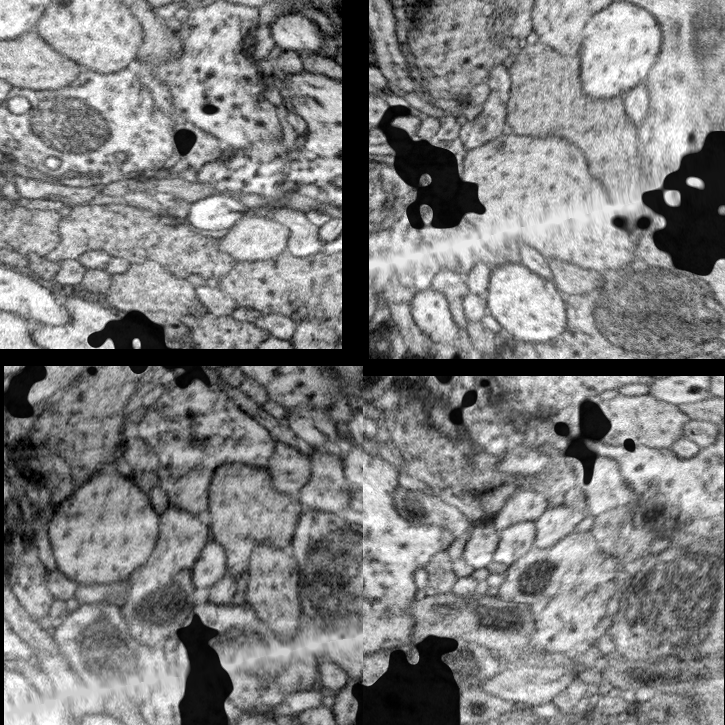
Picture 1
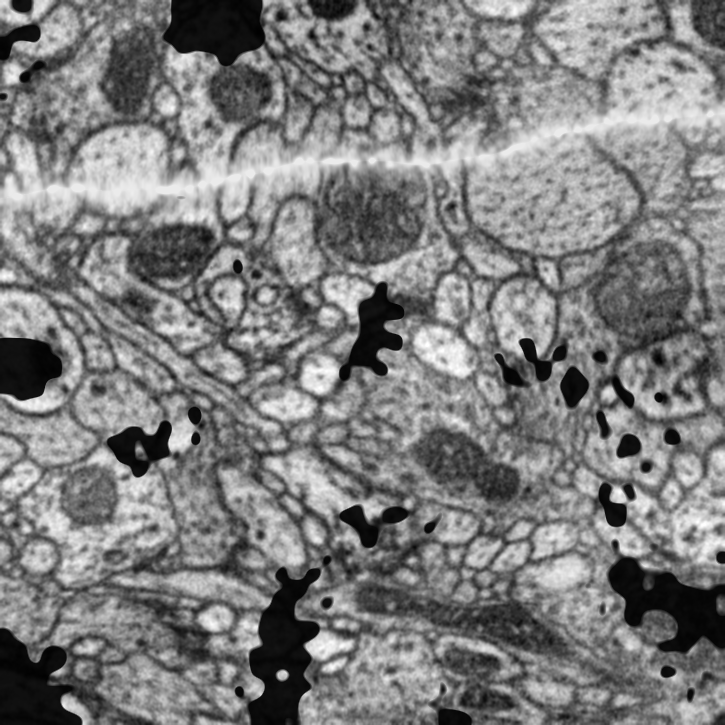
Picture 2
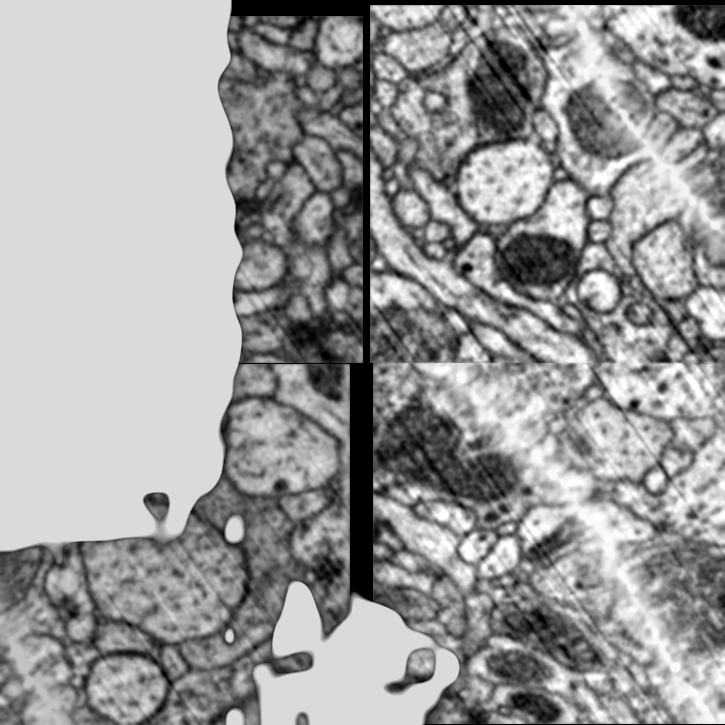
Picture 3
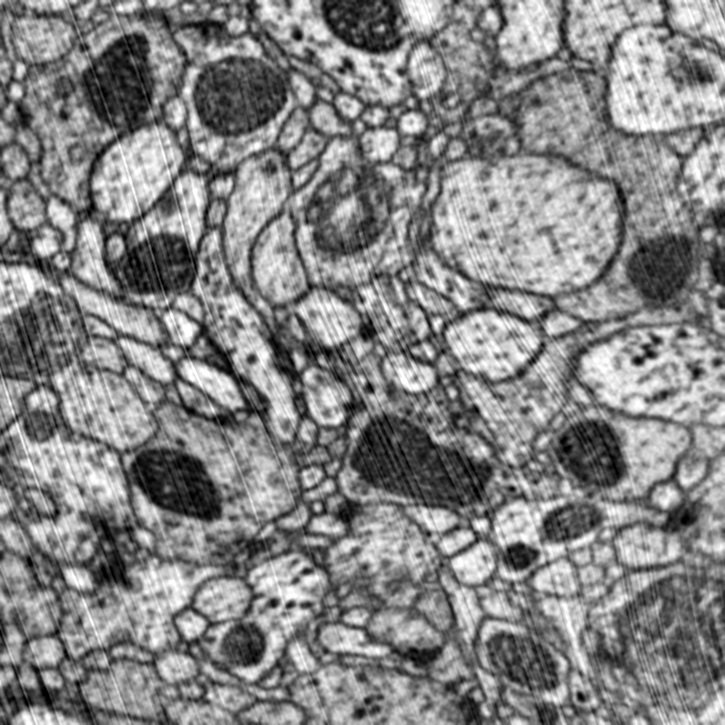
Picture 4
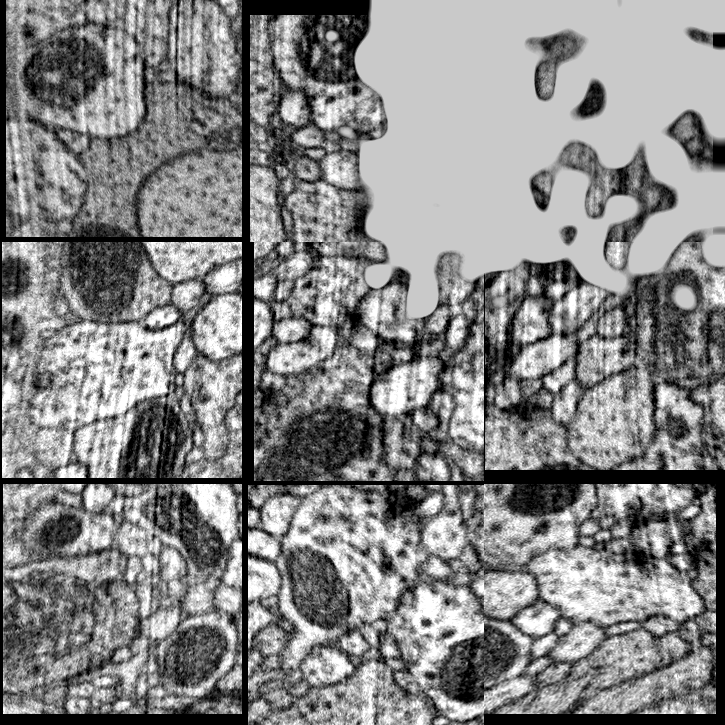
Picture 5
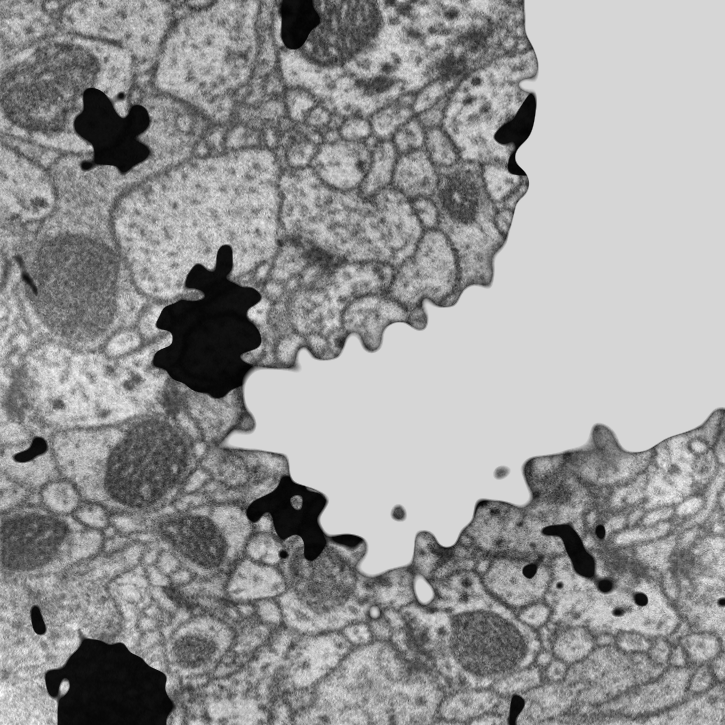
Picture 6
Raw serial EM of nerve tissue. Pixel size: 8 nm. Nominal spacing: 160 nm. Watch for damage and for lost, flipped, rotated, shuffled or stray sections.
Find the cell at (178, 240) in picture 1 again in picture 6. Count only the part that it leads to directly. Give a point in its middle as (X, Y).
(701, 648)

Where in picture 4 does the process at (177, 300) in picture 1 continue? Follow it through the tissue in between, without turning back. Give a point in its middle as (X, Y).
(128, 688)

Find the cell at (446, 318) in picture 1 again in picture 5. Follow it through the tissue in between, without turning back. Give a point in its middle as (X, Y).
(287, 359)

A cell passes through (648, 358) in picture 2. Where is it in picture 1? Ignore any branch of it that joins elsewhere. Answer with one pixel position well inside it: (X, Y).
(683, 388)

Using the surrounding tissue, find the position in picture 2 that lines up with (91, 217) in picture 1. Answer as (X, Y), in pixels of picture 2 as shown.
(92, 606)

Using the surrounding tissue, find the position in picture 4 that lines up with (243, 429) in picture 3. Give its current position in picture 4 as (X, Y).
(633, 59)

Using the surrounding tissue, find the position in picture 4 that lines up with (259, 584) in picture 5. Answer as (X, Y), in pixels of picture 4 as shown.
(460, 577)

